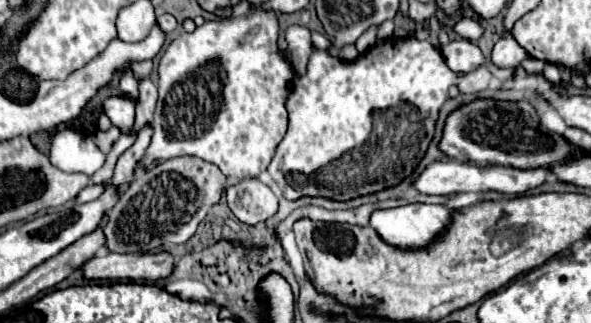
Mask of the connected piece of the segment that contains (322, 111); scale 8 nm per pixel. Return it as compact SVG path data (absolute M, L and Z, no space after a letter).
M413 37L385 39L381 45L373 45L351 63L343 63L327 51L315 49L305 75L297 79L297 87L293 85L291 97L287 99L289 129L267 169L283 191L283 197L291 201L303 195L321 195L345 201L397 185L403 177L411 175L415 165L423 159L433 137L439 107L445 103L449 87L459 85L463 93L477 93L487 89L491 83L493 75L487 67L479 67L459 79L457 73L447 67L437 47Z

